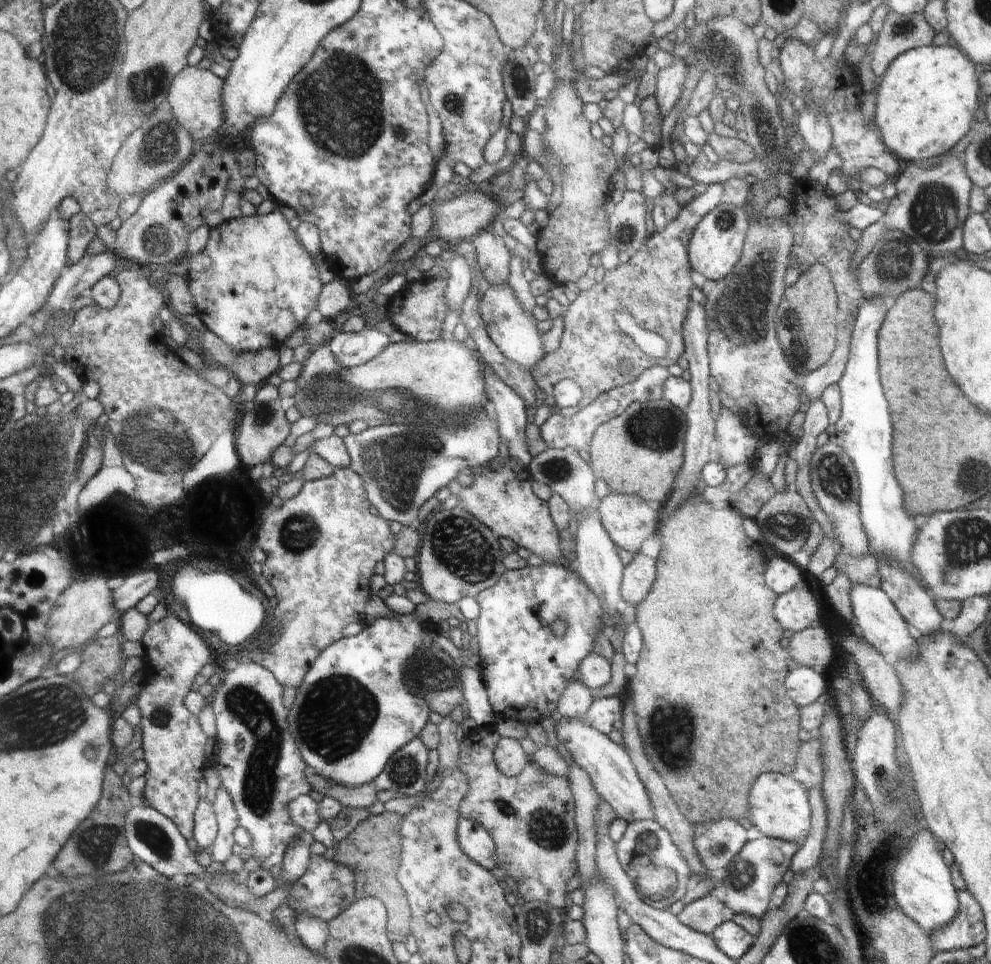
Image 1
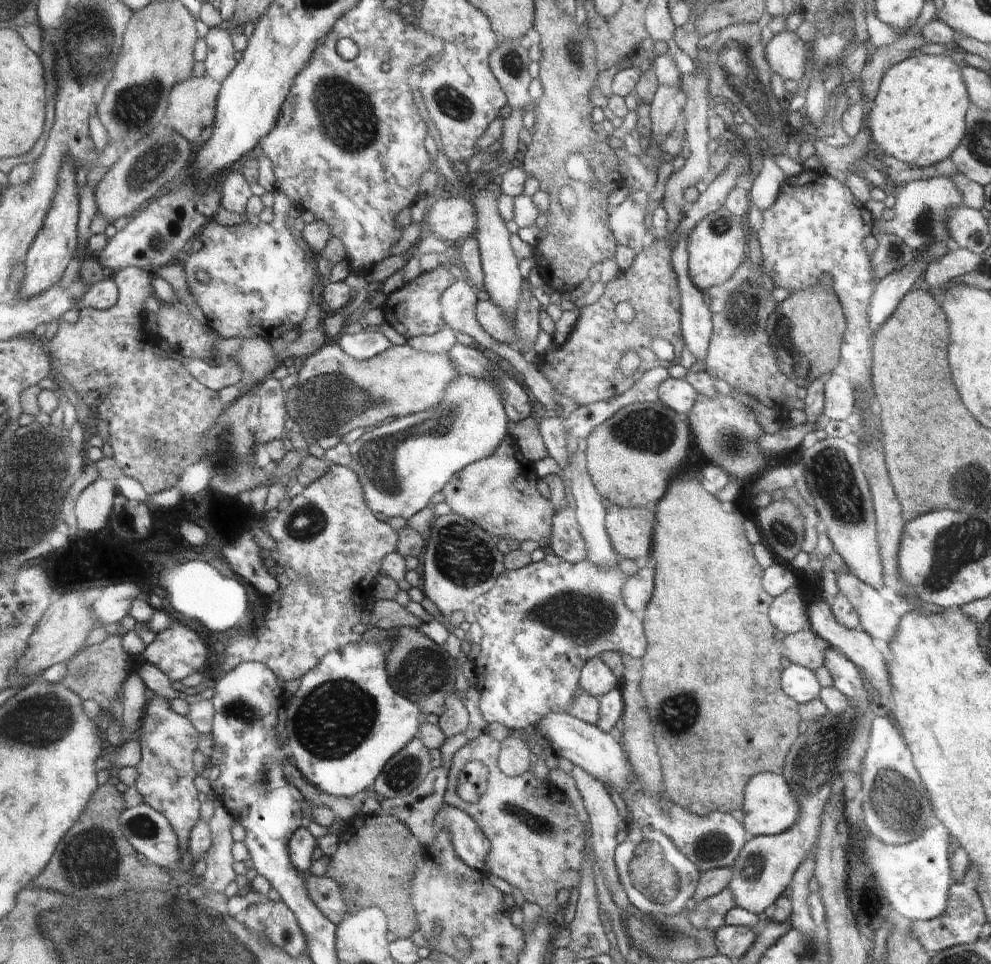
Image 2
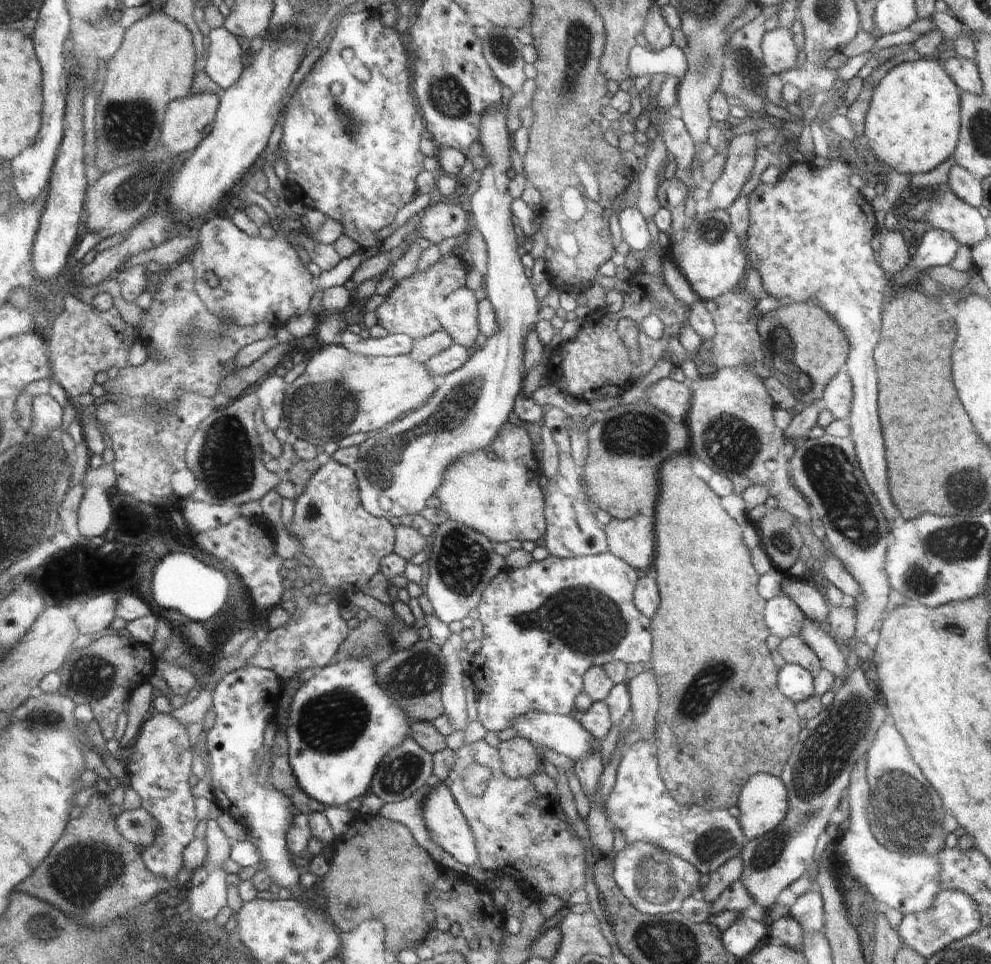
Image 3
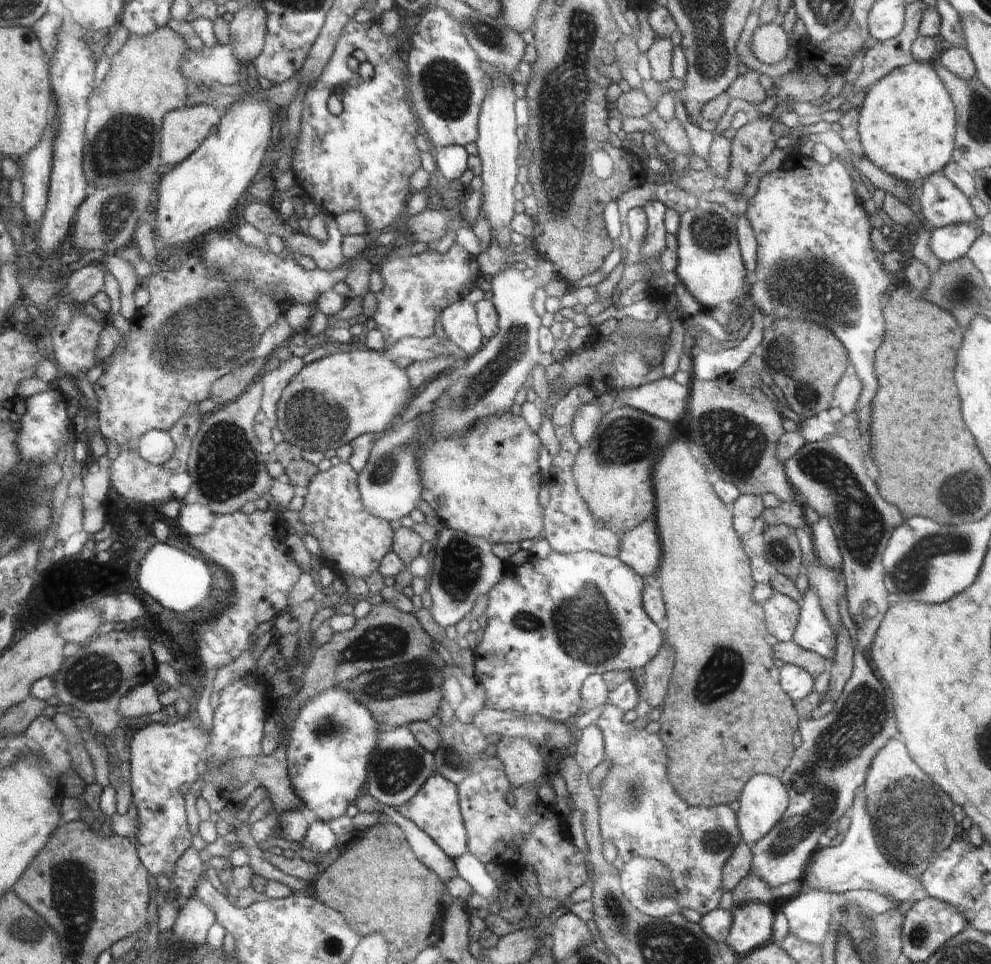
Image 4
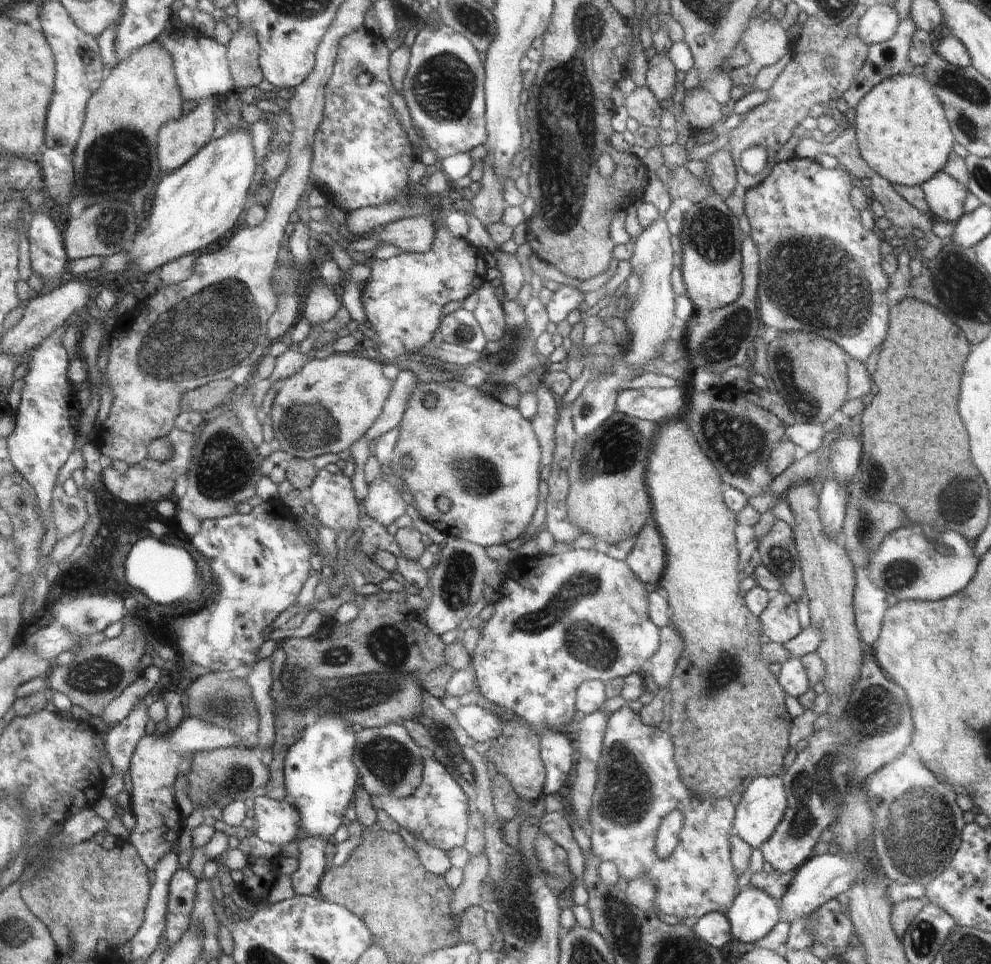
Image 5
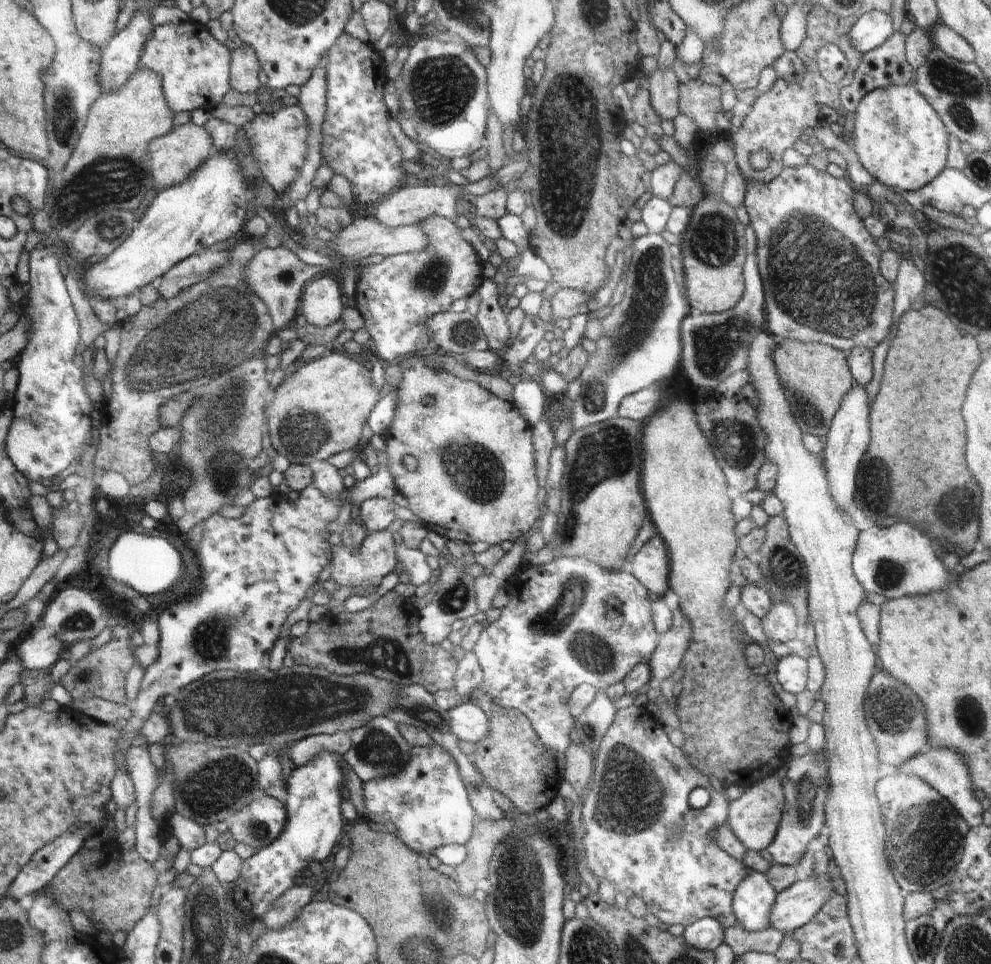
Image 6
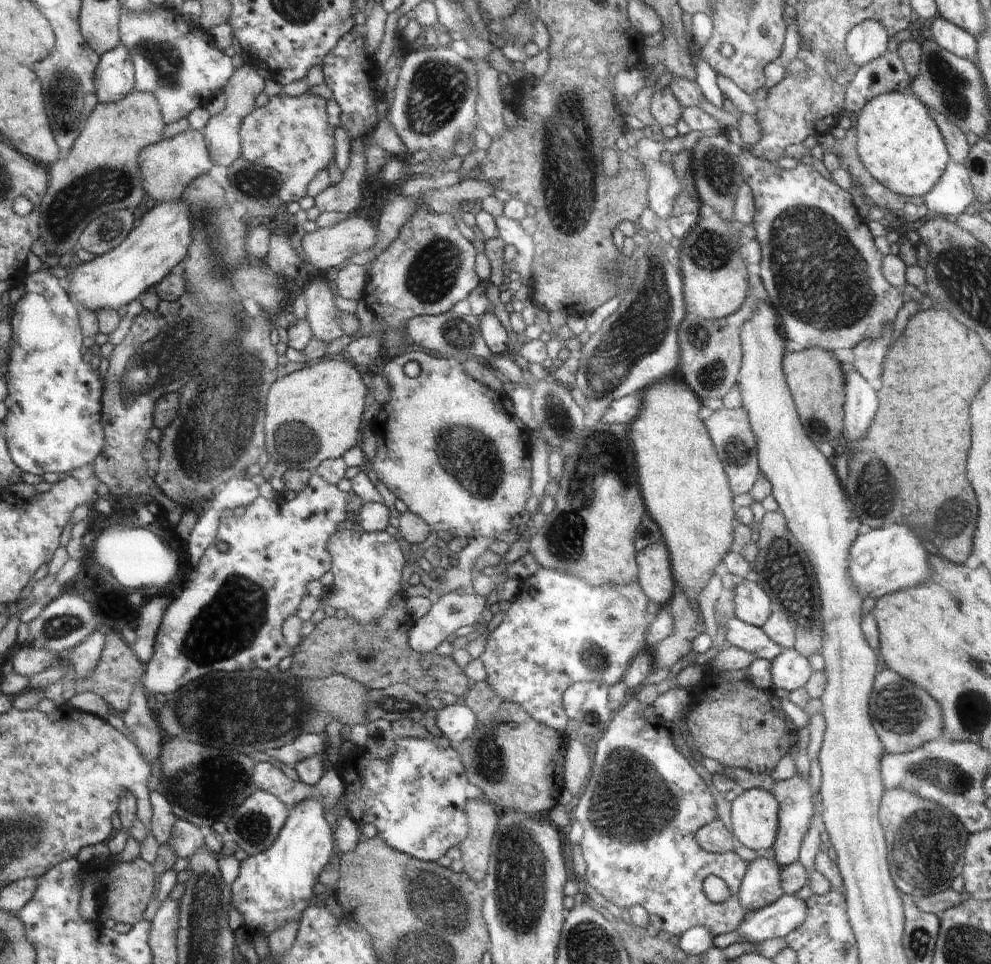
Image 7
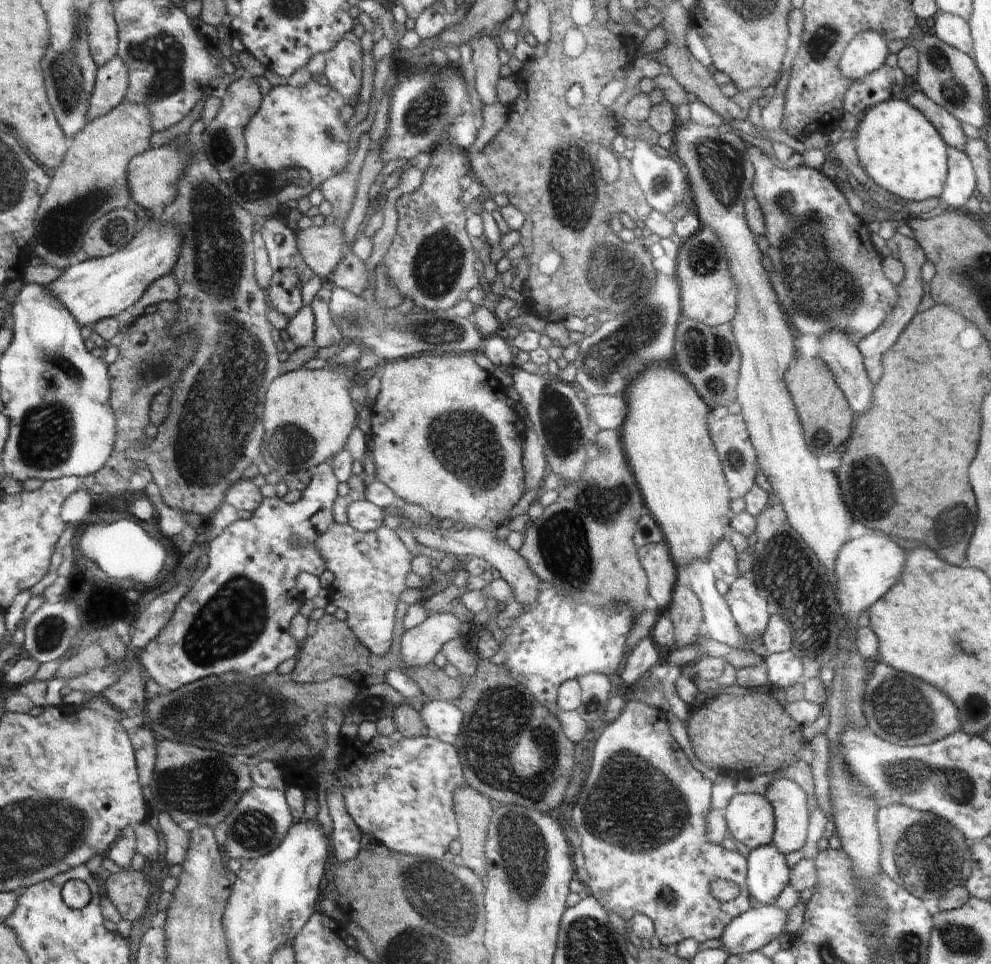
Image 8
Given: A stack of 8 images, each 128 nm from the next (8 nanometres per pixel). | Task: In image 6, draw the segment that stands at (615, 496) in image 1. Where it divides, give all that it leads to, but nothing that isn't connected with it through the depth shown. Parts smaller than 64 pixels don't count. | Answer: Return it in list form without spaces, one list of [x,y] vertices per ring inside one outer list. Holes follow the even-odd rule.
[[[658,532],[630,559],[629,569],[657,596],[668,590],[668,554]]]

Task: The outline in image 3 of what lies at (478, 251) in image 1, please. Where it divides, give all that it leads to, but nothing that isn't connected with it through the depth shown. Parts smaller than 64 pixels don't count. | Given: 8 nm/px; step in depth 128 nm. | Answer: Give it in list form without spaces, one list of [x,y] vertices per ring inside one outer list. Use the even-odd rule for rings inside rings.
[[[505,106],[496,111],[489,111],[482,118],[479,128],[479,144],[482,156],[489,162],[482,170],[480,188],[466,198],[472,224],[477,228],[487,249],[486,282],[487,300],[492,302],[497,312],[499,332],[494,337],[488,337],[483,348],[473,350],[471,360],[460,369],[446,374],[437,381],[436,393],[432,399],[417,410],[397,419],[394,423],[381,430],[369,434],[368,438],[357,446],[357,478],[361,488],[362,505],[373,516],[384,519],[402,516],[418,516],[419,512],[426,512],[430,508],[430,500],[437,496],[438,488],[443,484],[446,472],[459,461],[484,451],[498,436],[499,431],[508,422],[513,411],[517,396],[524,392],[524,368],[526,336],[534,331],[534,322],[538,320],[538,302],[536,296],[524,276],[524,268],[518,256],[518,244],[510,214],[510,194],[506,190],[508,184],[508,168],[510,168],[510,154],[508,154],[508,130],[506,127]]]

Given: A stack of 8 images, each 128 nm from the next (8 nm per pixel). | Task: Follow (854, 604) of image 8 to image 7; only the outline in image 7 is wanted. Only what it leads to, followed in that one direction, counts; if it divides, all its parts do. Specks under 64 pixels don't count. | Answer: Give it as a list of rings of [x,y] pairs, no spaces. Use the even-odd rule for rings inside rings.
[[[888,524],[882,528],[872,528],[858,536],[854,540],[853,548],[849,551],[849,573],[850,580],[853,580],[856,592],[860,598],[880,597],[914,588],[928,580],[928,560],[926,560],[925,545],[920,544],[922,540],[906,526],[900,524]]]

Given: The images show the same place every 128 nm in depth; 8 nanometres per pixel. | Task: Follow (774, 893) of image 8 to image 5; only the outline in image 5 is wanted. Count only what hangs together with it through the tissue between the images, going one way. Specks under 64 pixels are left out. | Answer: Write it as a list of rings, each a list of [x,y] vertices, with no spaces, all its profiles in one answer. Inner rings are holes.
[[[748,886],[741,890],[725,916],[731,925],[732,940],[744,946],[754,947],[757,941],[767,936],[772,928],[778,924],[778,906],[768,893]]]

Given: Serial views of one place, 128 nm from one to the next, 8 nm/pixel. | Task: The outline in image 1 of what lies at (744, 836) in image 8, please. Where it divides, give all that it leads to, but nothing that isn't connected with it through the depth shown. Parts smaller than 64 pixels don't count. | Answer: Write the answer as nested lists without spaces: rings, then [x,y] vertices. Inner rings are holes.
[[[766,773],[762,774],[760,778],[762,780],[756,780],[756,784],[754,784],[754,794],[749,796],[752,826],[763,836],[797,843],[801,846],[806,841],[811,830],[811,807],[808,786],[792,774]]]

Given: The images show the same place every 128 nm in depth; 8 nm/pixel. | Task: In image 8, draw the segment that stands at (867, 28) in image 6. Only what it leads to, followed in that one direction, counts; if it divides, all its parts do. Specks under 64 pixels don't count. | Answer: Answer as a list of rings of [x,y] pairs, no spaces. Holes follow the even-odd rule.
[[[860,32],[846,47],[842,55],[841,73],[851,81],[862,80],[887,62],[888,41],[880,32]]]

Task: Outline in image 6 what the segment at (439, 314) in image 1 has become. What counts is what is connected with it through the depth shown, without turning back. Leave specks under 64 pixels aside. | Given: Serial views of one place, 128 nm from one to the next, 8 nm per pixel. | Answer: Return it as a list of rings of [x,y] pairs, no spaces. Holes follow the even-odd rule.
[[[440,215],[430,216],[419,225],[428,236],[424,250],[388,255],[378,264],[359,265],[355,307],[365,320],[373,352],[385,364],[422,354],[430,342],[424,334],[426,320],[442,312],[444,304],[470,296],[482,284],[480,262],[472,246],[460,236],[457,225]]]

